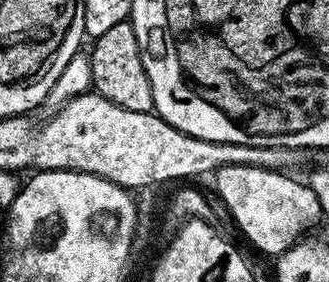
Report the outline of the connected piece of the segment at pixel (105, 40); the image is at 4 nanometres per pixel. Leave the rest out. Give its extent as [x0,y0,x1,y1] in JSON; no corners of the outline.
[88,22,153,112]

